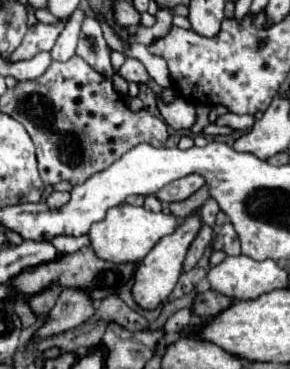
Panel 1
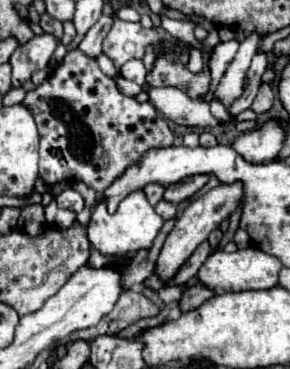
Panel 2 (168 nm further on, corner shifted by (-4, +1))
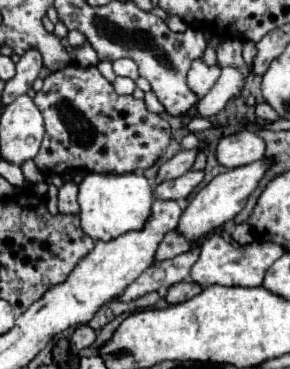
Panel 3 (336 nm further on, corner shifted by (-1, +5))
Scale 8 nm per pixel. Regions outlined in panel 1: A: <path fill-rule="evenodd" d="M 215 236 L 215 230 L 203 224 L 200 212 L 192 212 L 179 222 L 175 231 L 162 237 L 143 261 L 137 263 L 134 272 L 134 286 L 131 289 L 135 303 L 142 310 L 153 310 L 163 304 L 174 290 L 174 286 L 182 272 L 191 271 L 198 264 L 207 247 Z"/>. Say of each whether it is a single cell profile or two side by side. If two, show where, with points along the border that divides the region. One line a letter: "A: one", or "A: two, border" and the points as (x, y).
A: two, border (203, 224), (187, 249), (182, 264), (183, 271)

